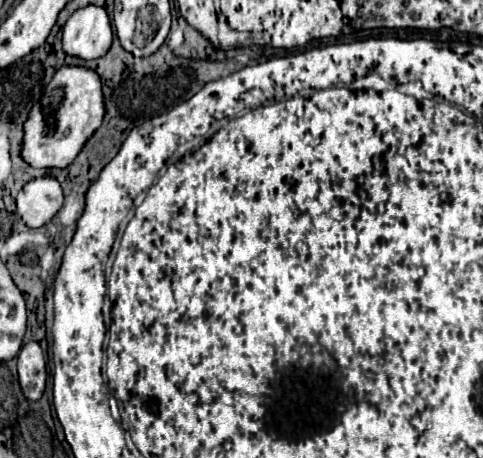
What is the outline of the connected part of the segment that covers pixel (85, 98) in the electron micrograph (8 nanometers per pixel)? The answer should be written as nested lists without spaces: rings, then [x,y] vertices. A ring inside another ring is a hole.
[[[68,64],[60,66],[54,72],[52,80],[44,86],[40,100],[28,112],[28,120],[24,122],[24,128],[22,128],[22,134],[24,134],[22,148],[20,148],[22,160],[30,164],[32,168],[62,168],[64,170],[66,166],[74,162],[74,158],[78,156],[86,140],[100,128],[104,114],[106,114],[106,108],[104,108],[100,76],[86,66],[68,66]]]

